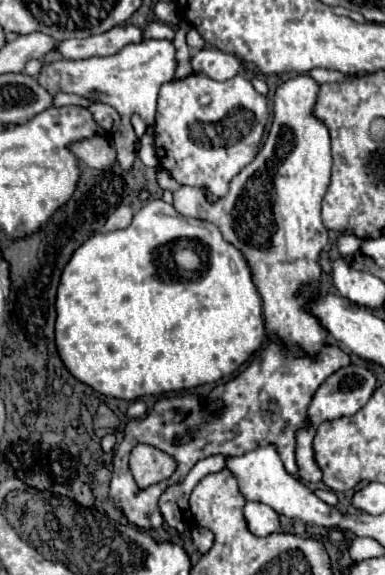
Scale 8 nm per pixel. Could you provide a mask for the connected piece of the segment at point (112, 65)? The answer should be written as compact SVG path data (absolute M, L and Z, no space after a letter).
M143 40L139 44L127 44L117 54L111 56L93 56L85 60L57 60L41 66L35 76L37 82L49 92L67 92L87 98L91 102L103 102L113 106L121 116L119 134L113 136L117 160L127 170L131 168L137 154L137 136L131 126L131 116L139 114L147 124L155 116L155 100L161 84L171 82L175 74L175 48L169 40Z

